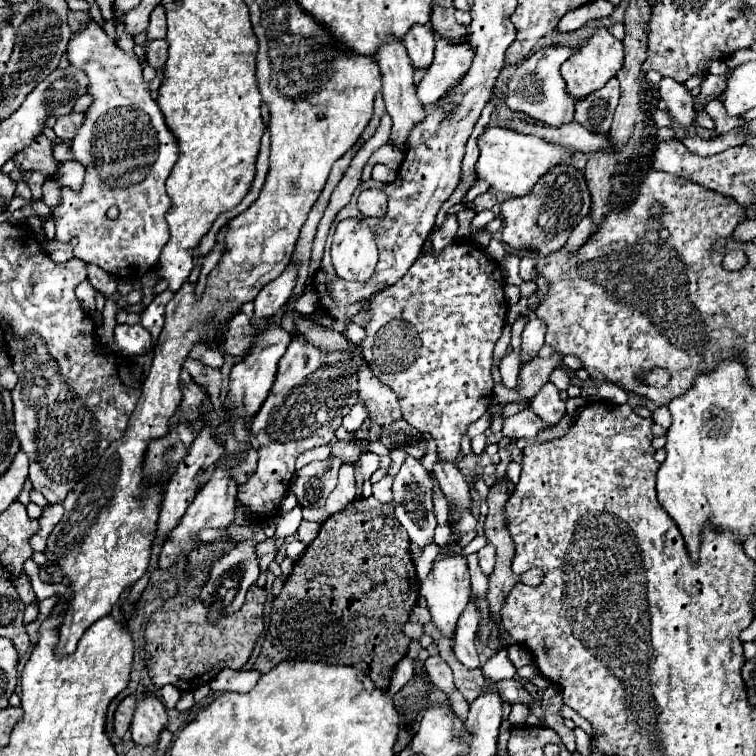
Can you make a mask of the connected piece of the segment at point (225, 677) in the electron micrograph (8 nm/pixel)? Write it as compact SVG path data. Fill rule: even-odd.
M224 670L214 682L210 682L210 688L214 692L250 692L260 676L258 670Z

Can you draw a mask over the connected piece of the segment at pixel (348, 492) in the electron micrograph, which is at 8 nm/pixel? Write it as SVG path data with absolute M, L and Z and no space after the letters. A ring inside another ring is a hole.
M342 464L340 474L338 474L338 486L326 500L326 512L336 514L346 504L350 504L356 496L358 496L358 488L356 488L356 478L354 478L354 464Z

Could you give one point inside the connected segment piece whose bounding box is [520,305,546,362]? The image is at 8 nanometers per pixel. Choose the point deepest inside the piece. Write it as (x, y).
(533, 336)

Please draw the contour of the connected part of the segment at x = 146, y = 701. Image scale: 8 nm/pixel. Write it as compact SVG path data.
M144 696L136 704L132 718L132 740L140 746L154 746L160 740L160 732L168 726L168 714L158 696Z

